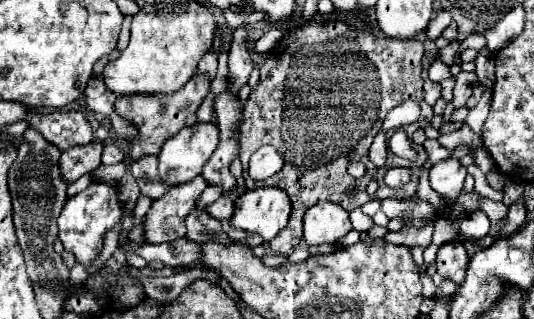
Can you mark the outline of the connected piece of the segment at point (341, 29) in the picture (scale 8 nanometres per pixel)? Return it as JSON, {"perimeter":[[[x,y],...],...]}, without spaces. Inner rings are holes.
{"perimeter":[[[308,22],[302,24],[300,28],[286,28],[286,34],[282,36],[282,40],[276,44],[276,48],[268,54],[268,60],[262,64],[260,74],[262,80],[260,84],[250,92],[250,98],[244,106],[244,120],[242,120],[242,128],[240,128],[240,160],[244,166],[244,180],[246,180],[246,188],[256,188],[262,184],[272,184],[278,186],[282,190],[288,192],[290,202],[292,202],[292,214],[290,214],[290,222],[284,228],[284,232],[280,232],[272,242],[270,248],[274,254],[290,254],[302,240],[302,216],[306,212],[306,208],[318,204],[320,200],[334,200],[334,196],[342,196],[344,198],[344,190],[350,184],[356,184],[358,188],[358,200],[362,206],[366,200],[370,200],[370,196],[366,194],[366,184],[376,178],[380,184],[380,198],[410,198],[416,192],[416,184],[418,184],[418,176],[420,176],[420,166],[426,162],[426,152],[418,152],[418,158],[406,160],[406,158],[398,158],[396,154],[388,152],[388,160],[382,168],[374,166],[368,158],[368,148],[372,144],[372,140],[376,138],[376,134],[382,130],[382,122],[384,116],[388,114],[388,110],[392,110],[394,106],[406,102],[406,100],[414,100],[420,104],[422,114],[418,118],[416,124],[410,126],[402,126],[404,132],[412,134],[414,130],[420,128],[420,122],[430,122],[434,110],[430,104],[424,102],[422,98],[422,59],[424,56],[424,45],[421,41],[415,39],[399,40],[370,34],[364,32],[362,28],[350,26],[346,22],[328,22],[328,24],[316,24],[316,22]],[[264,144],[272,144],[280,156],[284,158],[284,168],[282,172],[278,172],[274,178],[268,178],[264,182],[254,182],[248,176],[248,158],[252,156],[252,152],[258,150],[258,146]],[[350,162],[362,162],[366,166],[366,174],[364,178],[354,180],[346,170],[350,166]],[[394,166],[404,166],[410,168],[412,180],[408,182],[408,186],[404,188],[388,188],[384,184],[384,174],[394,168]]]}

